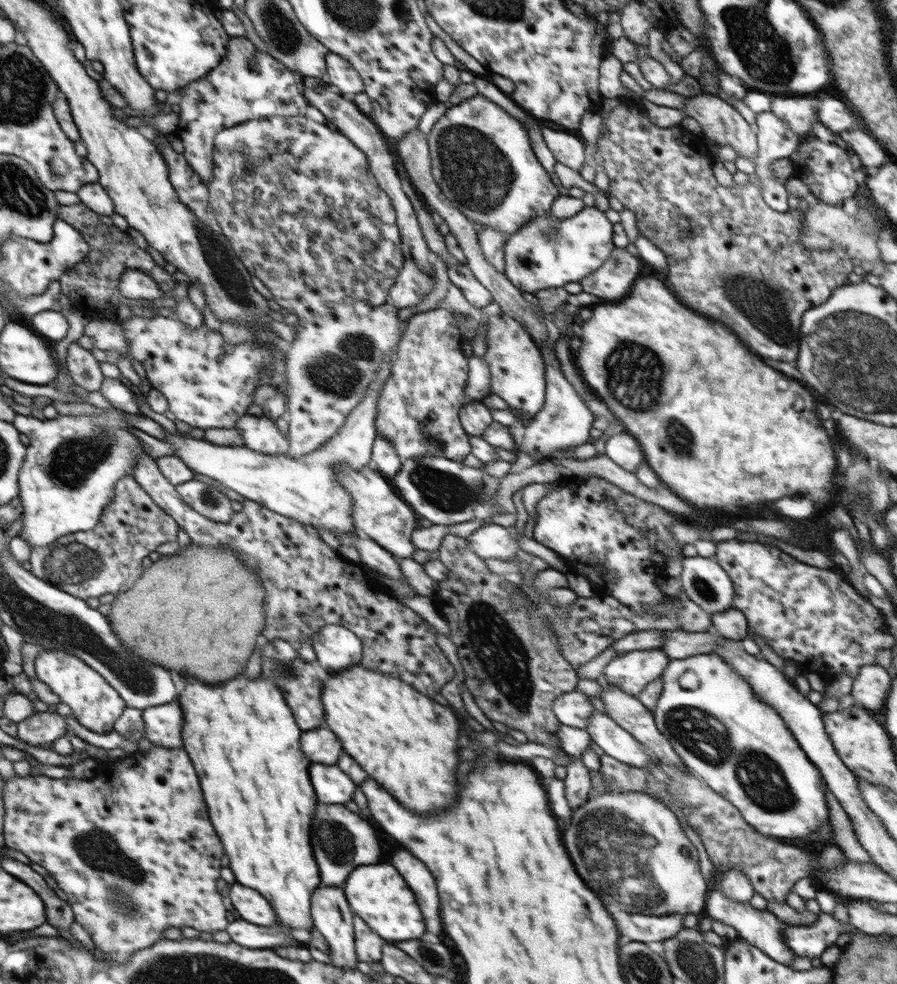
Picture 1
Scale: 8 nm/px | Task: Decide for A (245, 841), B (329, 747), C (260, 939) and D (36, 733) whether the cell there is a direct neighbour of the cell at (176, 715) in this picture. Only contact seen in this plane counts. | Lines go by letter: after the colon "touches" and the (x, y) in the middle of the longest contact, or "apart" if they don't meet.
A: touches (182, 722)
B: apart
C: apart
D: apart

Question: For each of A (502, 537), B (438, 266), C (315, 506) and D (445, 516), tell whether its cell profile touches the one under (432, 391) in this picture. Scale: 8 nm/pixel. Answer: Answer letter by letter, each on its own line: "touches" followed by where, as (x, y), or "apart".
A: apart
B: touches (421, 311)
C: touches (381, 389)
D: touches (433, 455)

